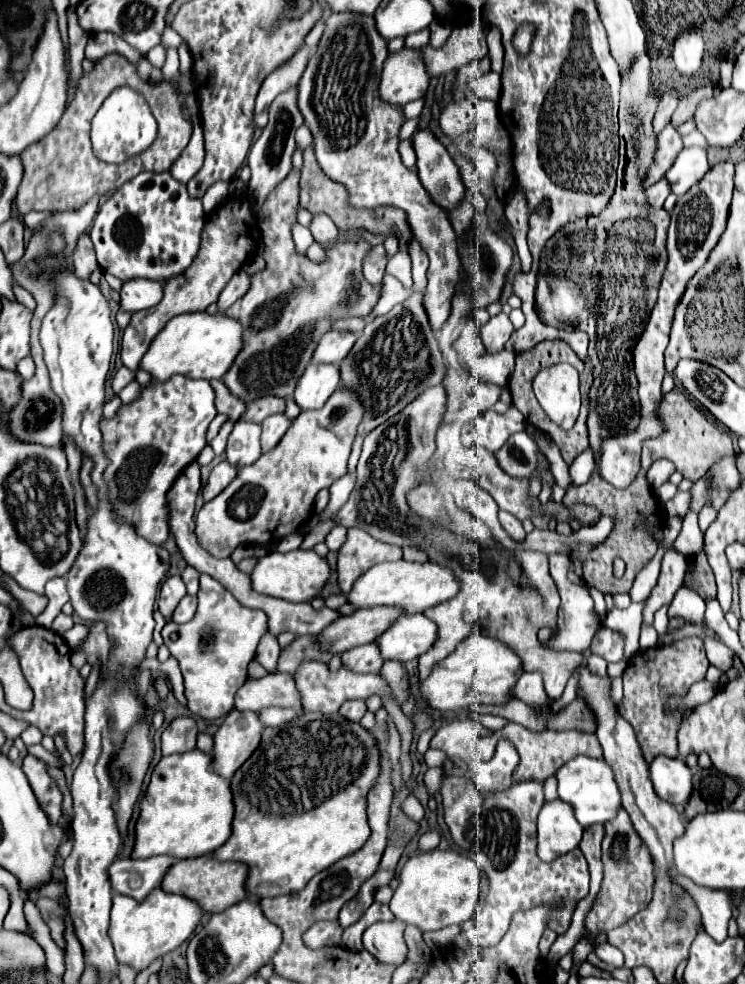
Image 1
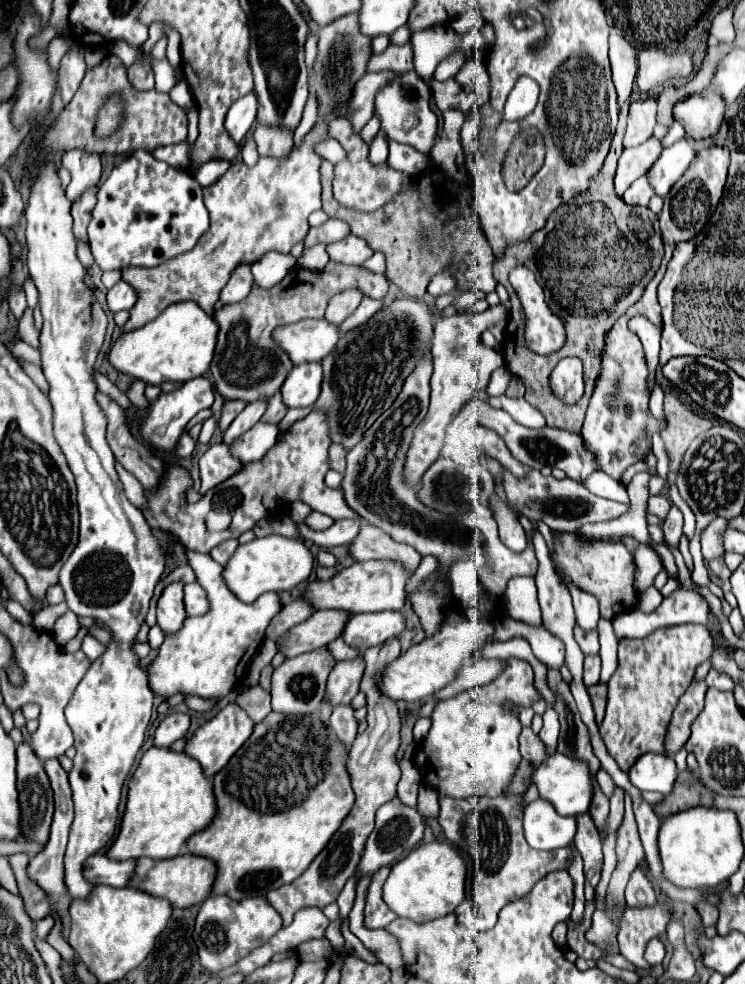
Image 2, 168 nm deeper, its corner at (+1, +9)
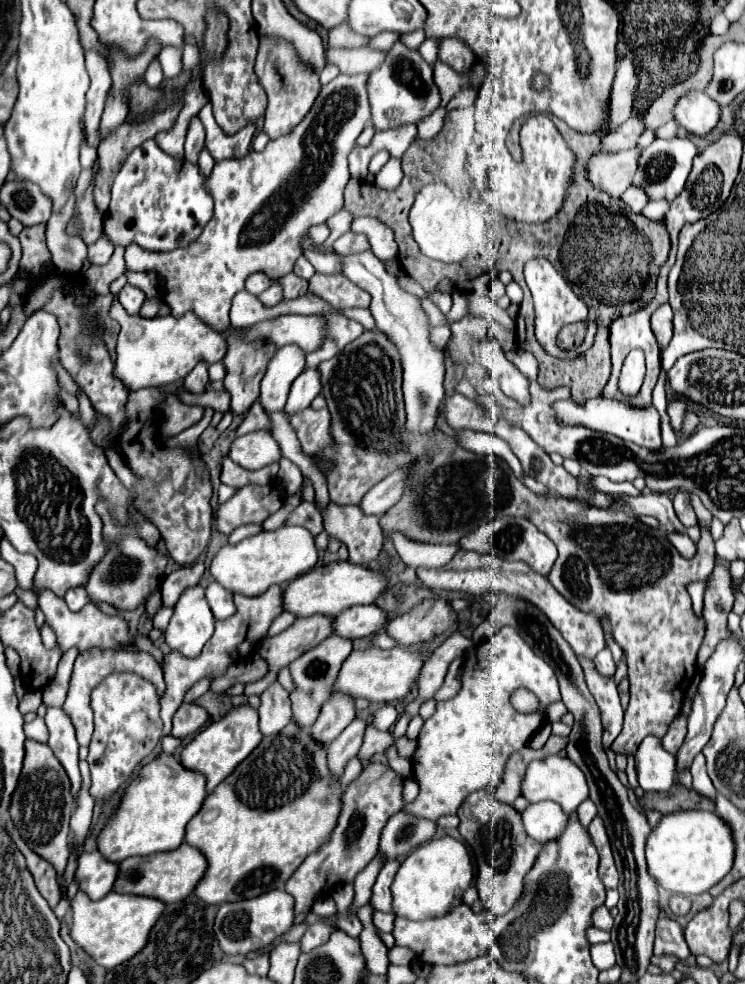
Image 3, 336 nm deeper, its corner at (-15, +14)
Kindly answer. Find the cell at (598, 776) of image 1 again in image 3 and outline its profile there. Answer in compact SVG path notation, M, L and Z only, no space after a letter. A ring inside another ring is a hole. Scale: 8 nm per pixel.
M552 754L552 756L546 756L544 760L534 760L528 764L526 776L520 786L520 796L524 796L530 804L540 802L540 800L552 800L560 804L562 812L570 814L578 808L582 800L588 798L588 784L586 784L582 770L568 756L562 758L558 754Z

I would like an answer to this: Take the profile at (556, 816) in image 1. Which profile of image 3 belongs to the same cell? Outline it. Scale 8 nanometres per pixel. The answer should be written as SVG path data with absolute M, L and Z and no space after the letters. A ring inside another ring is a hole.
M556 802L530 804L520 816L528 836L532 836L538 842L548 842L558 838L568 822L568 816Z

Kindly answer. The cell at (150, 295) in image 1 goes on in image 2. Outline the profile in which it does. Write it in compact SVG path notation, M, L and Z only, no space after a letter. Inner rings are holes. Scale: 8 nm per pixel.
M126 281L116 283L106 297L108 297L108 309L112 313L118 313L122 309L130 311L136 305L136 289L132 289Z

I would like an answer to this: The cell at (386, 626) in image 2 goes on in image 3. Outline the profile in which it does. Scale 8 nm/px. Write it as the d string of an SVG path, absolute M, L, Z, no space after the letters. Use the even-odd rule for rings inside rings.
M376 604L346 608L340 616L332 618L332 634L344 638L364 638L376 634L386 622L386 612Z

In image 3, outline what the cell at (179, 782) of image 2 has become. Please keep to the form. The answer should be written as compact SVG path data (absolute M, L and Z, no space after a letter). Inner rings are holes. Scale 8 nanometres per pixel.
M162 754L142 766L140 774L124 790L120 804L108 816L102 832L96 836L96 848L104 860L122 862L130 856L148 856L174 850L184 840L186 824L198 814L206 798L204 776L180 766L172 754Z

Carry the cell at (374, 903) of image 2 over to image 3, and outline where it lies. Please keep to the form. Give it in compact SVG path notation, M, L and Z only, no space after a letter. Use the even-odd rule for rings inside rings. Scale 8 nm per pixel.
M390 860L384 864L384 868L380 870L374 886L372 886L372 898L370 898L370 904L376 908L376 910L382 910L382 912L392 912L392 894L390 894L390 884L396 876L396 870L398 870L400 862L398 860Z

